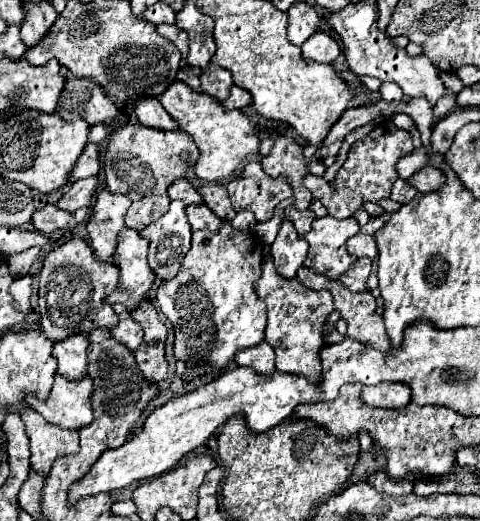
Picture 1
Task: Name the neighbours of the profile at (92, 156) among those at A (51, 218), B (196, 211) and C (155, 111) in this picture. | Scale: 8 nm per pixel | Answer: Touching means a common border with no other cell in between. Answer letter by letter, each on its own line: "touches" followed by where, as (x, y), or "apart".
A: apart
B: apart
C: apart

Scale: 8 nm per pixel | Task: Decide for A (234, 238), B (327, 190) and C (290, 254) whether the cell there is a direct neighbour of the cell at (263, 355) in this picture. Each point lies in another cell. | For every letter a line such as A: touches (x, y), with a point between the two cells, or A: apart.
A: touches (247, 347)
B: apart
C: apart

